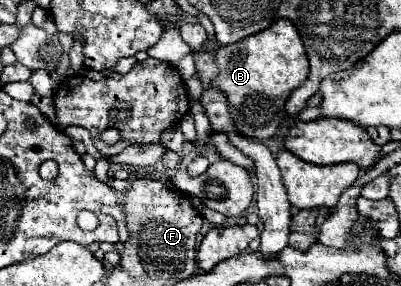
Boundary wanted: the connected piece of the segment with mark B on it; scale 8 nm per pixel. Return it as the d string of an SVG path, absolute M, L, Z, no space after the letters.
M278 20L270 28L244 38L230 46L218 48L220 76L216 86L226 94L230 102L230 114L236 122L236 130L242 136L266 140L274 136L280 126L280 96L290 96L308 78L310 64L296 26L288 20Z

